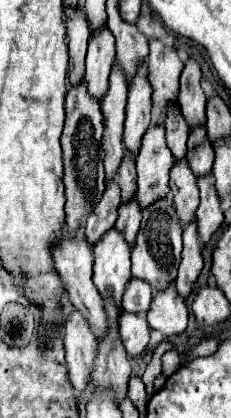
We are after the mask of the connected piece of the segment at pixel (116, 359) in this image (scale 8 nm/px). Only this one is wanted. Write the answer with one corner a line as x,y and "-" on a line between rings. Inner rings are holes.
103,298
103,308
107,314
109,328
105,336
97,340
97,354
93,362
91,380
97,388
105,388
105,386
115,388
121,402
123,398
127,398
127,380
131,374
127,352
119,336
121,308
111,298

